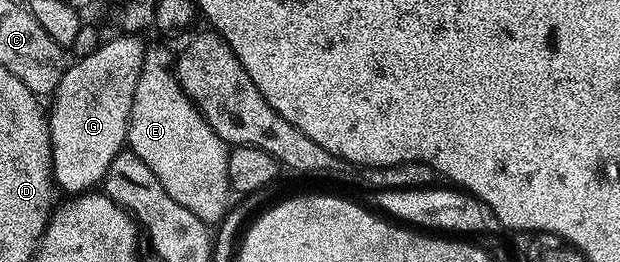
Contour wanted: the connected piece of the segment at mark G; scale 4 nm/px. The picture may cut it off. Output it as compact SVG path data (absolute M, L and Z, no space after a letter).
M119 33L119 36L107 41L104 40L99 47L88 57L81 58L72 62L64 70L61 81L58 83L57 90L54 91L51 101L53 101L52 107L49 107L48 123L50 125L50 143L51 143L51 170L54 184L59 186L70 195L80 195L90 192L93 188L96 188L103 180L105 173L109 169L109 165L113 163L116 157L120 154L126 146L128 121L132 113L133 95L136 93L137 81L140 80L140 74L143 71L143 67L147 62L147 56L145 56L145 43L142 40L143 37L135 33Z

